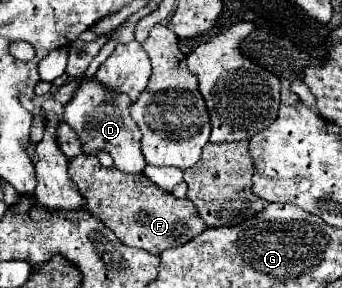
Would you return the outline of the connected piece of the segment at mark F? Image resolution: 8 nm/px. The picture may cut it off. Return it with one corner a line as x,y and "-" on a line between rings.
79,155
69,161
69,177
85,197
85,207
101,219
123,245
159,255
169,247
185,245
207,229
189,199
177,199
173,193
163,193
163,189
147,181
145,173
127,175
117,169
101,167
97,157

